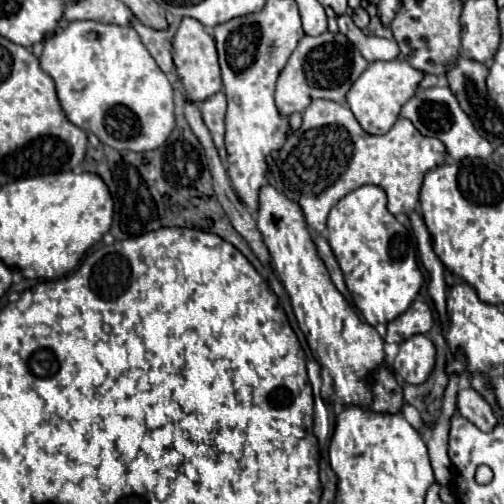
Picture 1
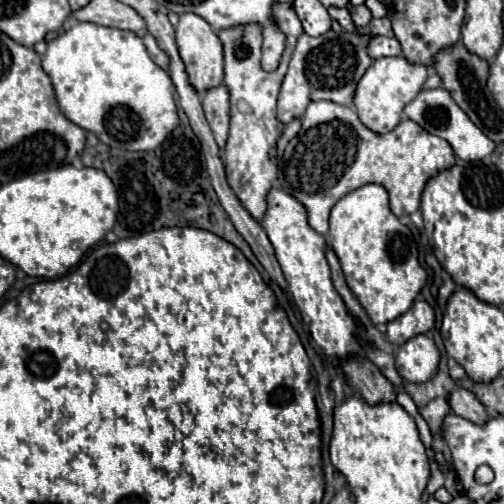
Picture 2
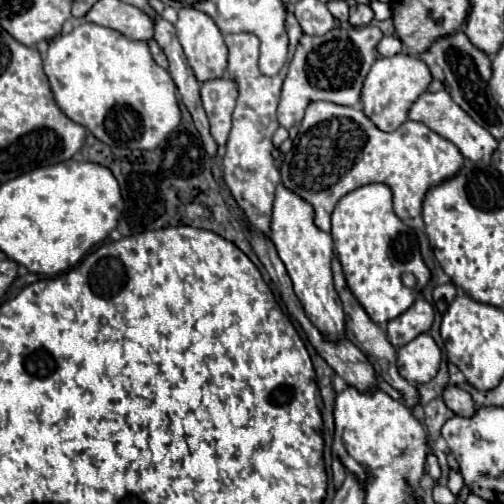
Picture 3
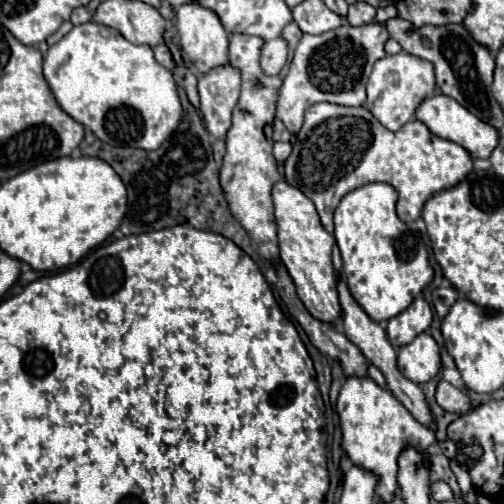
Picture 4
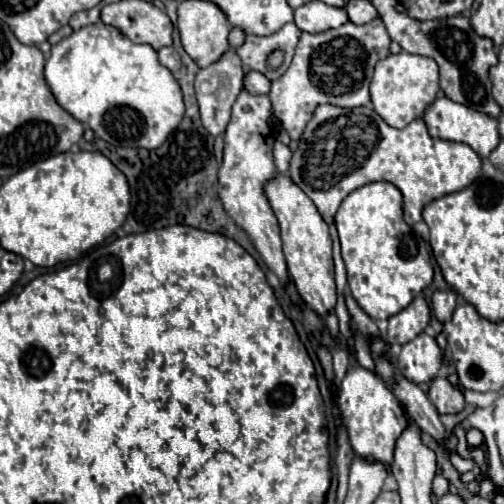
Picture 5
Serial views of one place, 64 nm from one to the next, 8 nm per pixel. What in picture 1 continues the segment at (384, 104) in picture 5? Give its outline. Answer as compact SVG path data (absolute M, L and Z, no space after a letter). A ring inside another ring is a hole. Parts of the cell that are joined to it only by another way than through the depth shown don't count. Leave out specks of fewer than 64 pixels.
M396 58L396 60L388 60L388 62L384 62L384 60L370 62L368 68L362 72L362 76L350 88L346 102L352 108L360 126L368 134L374 134L374 136L386 134L398 120L400 108L416 94L416 88L422 82L422 78L424 78L424 72L412 68L404 58Z

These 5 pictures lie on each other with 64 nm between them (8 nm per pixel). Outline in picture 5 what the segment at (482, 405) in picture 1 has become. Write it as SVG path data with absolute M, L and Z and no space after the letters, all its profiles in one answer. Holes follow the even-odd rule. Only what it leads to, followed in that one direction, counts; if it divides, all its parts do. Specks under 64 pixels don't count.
M434 378L430 382L428 398L438 410L438 414L456 414L464 410L464 396L458 388L454 388L446 378Z

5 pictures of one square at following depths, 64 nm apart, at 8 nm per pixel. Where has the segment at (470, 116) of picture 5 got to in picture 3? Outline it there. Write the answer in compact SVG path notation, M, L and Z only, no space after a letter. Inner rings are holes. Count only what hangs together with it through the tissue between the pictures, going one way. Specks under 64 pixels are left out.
M440 90L440 92L424 92L416 104L410 108L410 120L418 120L422 124L426 124L432 132L436 132L438 136L454 142L460 152L464 154L464 158L468 158L470 162L472 160L490 160L492 152L496 150L498 142L496 138L480 124L476 124L452 98L446 90Z

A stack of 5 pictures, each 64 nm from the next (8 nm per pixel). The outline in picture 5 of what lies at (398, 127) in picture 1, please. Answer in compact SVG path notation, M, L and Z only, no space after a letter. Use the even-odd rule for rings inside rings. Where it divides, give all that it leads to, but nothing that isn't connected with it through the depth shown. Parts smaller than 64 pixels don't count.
M322 104L316 108L308 122L298 150L290 162L292 180L316 204L324 220L330 224L334 277L337 287L335 313L339 332L344 339L353 337L350 316L345 306L345 296L350 294L347 273L341 256L340 242L334 223L334 214L342 200L366 182L386 180L392 182L404 196L404 220L412 226L422 220L422 210L428 202L446 194L464 190L482 174L482 158L468 146L450 140L434 140L428 134L424 120L414 120L406 128L388 126L372 108L338 108Z

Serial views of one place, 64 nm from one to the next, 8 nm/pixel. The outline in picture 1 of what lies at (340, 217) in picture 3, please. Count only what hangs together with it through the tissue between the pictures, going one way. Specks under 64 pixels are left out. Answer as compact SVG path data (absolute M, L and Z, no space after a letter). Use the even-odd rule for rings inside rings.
M360 186L354 192L346 194L328 214L328 242L334 250L334 256L344 272L346 286L354 298L356 308L362 312L364 320L370 326L388 324L396 316L404 314L412 300L416 298L420 286L424 284L422 270L416 262L416 250L408 246L408 230L402 226L386 208L386 192L380 186Z

